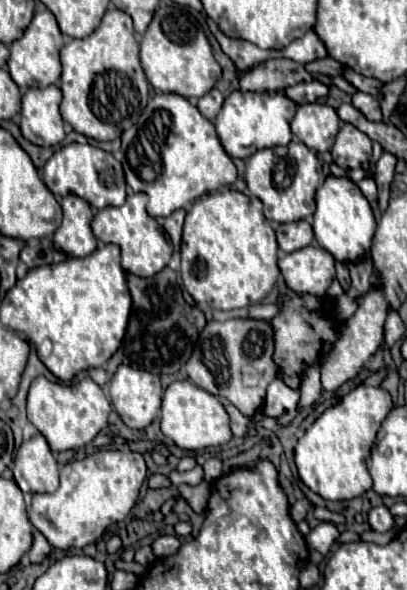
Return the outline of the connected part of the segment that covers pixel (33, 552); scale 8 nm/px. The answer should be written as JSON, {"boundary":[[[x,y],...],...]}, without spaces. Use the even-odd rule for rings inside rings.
{"boundary":[[[35,531],[35,533],[33,533],[33,547],[31,547],[29,553],[27,553],[29,561],[31,561],[31,563],[41,563],[49,553],[51,553],[49,541],[45,541],[45,537]]]}

